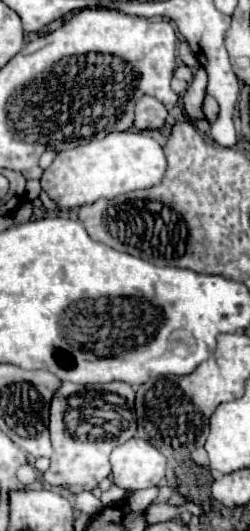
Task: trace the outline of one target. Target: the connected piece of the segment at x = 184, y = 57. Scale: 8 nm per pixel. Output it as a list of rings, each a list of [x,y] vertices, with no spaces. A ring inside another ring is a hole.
[[[180,42],[180,46],[178,46],[178,56],[180,56],[180,60],[188,66],[188,68],[192,68],[192,70],[196,70],[198,66],[200,66],[200,62],[196,60],[196,56],[192,54],[192,50],[190,50],[190,46],[188,46],[188,42]]]

